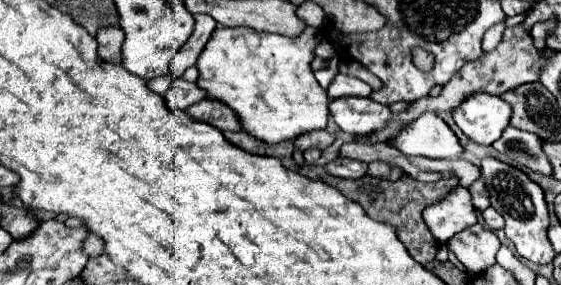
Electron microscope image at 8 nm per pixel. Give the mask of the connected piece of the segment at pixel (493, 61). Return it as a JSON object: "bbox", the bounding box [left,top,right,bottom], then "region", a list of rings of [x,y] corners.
{"bbox":[355,24,543,142],"region":[[[519,24],[519,26],[507,28],[503,32],[497,48],[493,48],[491,52],[483,52],[477,60],[471,60],[461,70],[457,70],[455,76],[443,86],[443,92],[437,98],[429,96],[429,98],[419,98],[419,100],[411,102],[405,112],[391,116],[391,122],[387,122],[387,130],[379,130],[379,134],[375,134],[375,138],[355,138],[355,140],[357,142],[387,142],[387,138],[391,138],[391,134],[395,134],[395,130],[401,130],[407,122],[413,122],[413,118],[421,116],[423,112],[435,112],[435,114],[453,112],[455,106],[459,106],[471,94],[487,92],[487,94],[501,96],[511,88],[517,88],[527,82],[535,82],[535,80],[539,80],[541,62],[543,62],[543,58],[539,56],[539,50],[533,46],[531,34],[525,30],[525,26]]]}

